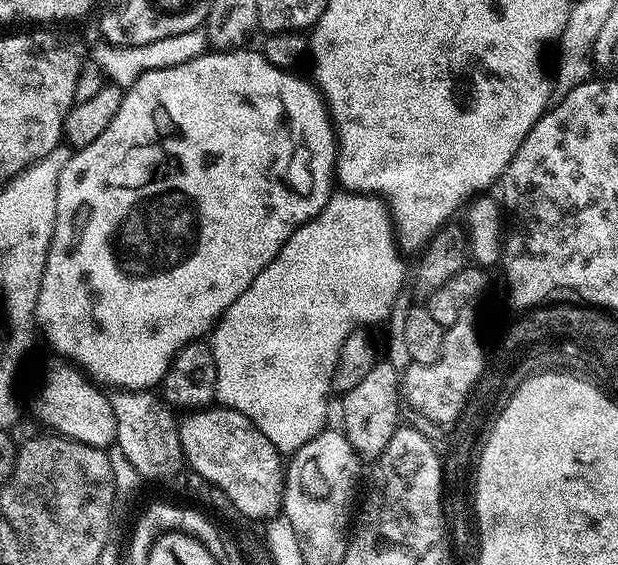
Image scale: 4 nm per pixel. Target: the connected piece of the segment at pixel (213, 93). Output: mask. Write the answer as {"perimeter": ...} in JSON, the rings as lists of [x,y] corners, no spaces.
{"perimeter":[[[206,51],[200,59],[179,63],[176,69],[147,71],[124,90],[125,98],[115,111],[113,124],[95,143],[76,150],[59,175],[55,231],[41,284],[39,329],[55,352],[62,353],[62,358],[80,367],[94,382],[114,385],[117,391],[149,391],[160,386],[173,356],[187,341],[202,340],[287,239],[330,199],[329,177],[331,181],[331,171],[337,167],[337,134],[332,132],[325,98],[312,80],[283,75],[282,69],[266,61],[260,51],[245,52]]]}

